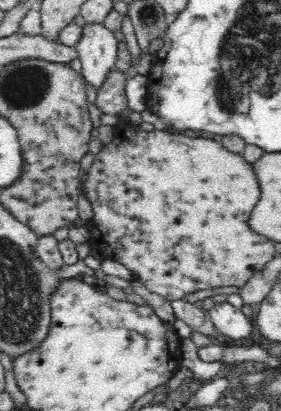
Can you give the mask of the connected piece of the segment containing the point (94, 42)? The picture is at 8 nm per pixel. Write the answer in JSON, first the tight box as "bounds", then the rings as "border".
{"bounds":[76,22,120,89],"border":[[[88,22],[81,27],[80,40],[76,42],[82,67],[82,77],[95,89],[102,86],[106,74],[114,69],[118,57],[120,37],[103,23]]]}

